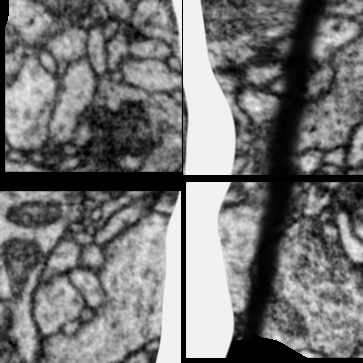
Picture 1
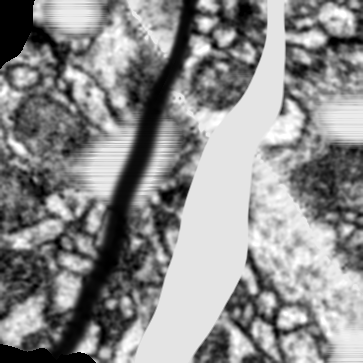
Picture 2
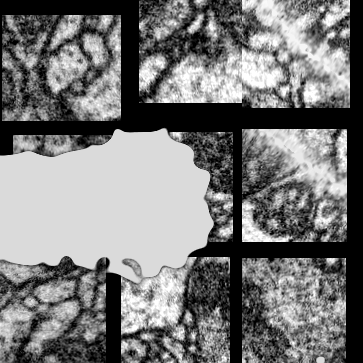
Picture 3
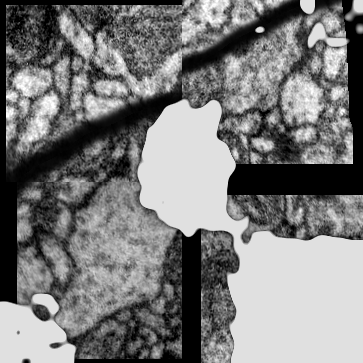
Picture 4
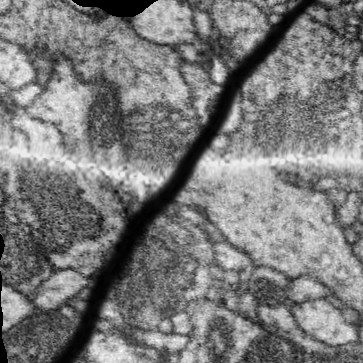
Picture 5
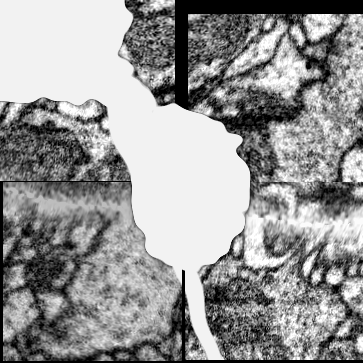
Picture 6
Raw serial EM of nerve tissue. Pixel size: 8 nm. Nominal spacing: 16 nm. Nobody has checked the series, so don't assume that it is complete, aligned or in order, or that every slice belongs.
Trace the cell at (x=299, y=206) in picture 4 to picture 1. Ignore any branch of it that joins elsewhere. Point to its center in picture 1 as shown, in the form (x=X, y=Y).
(x=318, y=202)

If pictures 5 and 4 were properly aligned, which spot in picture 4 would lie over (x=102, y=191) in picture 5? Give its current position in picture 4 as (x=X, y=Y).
(x=176, y=73)

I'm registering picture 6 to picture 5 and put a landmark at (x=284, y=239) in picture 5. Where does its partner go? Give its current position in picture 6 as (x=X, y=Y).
(x=116, y=288)

